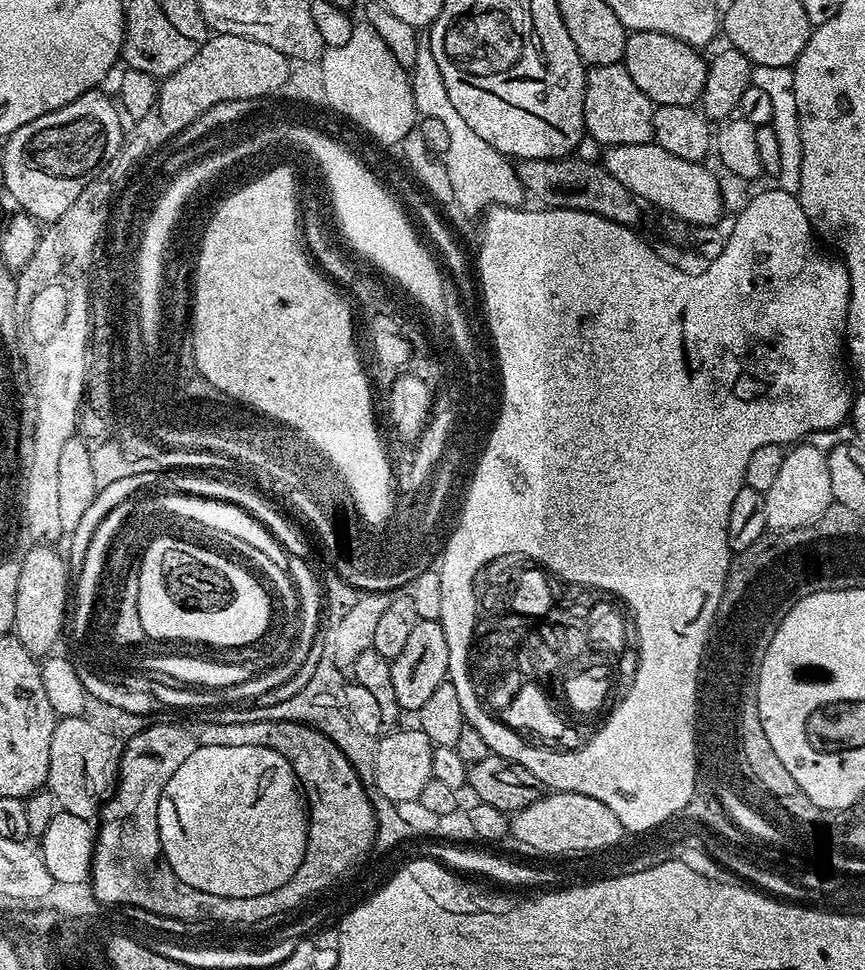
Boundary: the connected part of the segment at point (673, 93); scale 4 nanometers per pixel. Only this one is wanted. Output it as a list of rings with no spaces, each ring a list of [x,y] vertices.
[[[633,32],[629,35],[624,47],[624,68],[634,78],[638,90],[646,94],[646,98],[652,100],[653,105],[665,104],[666,106],[695,105],[699,101],[702,90],[706,86],[706,74],[708,73],[708,60],[697,49],[692,48],[686,42],[678,38],[672,38],[670,34],[658,32]]]

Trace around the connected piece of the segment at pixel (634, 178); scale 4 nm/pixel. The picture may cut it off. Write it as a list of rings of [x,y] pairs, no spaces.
[[[654,142],[638,146],[605,147],[602,165],[626,188],[637,201],[649,200],[656,208],[669,212],[672,218],[688,226],[716,224],[724,200],[720,197],[720,184],[710,169],[695,160],[674,158],[670,150],[662,150]]]

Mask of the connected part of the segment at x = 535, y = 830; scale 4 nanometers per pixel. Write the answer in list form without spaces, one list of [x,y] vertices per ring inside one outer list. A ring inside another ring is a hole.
[[[549,791],[538,802],[511,817],[510,836],[536,852],[545,852],[548,856],[568,856],[571,852],[599,854],[615,849],[615,844],[626,836],[626,830],[614,813],[598,802],[598,798],[573,792]]]

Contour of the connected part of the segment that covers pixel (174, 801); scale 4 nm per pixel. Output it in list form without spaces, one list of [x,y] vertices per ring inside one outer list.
[[[199,745],[178,770],[170,774],[170,782],[162,790],[162,798],[158,802],[158,830],[160,842],[166,862],[186,886],[194,886],[194,890],[206,890],[206,894],[222,894],[227,896],[253,896],[258,890],[274,887],[274,882],[288,880],[293,875],[293,869],[298,869],[302,858],[306,855],[306,848],[310,845],[308,817],[305,804],[296,799],[296,792],[288,792],[288,780],[282,780],[278,774],[278,760],[268,760],[266,752],[258,750],[244,750],[239,746]]]

